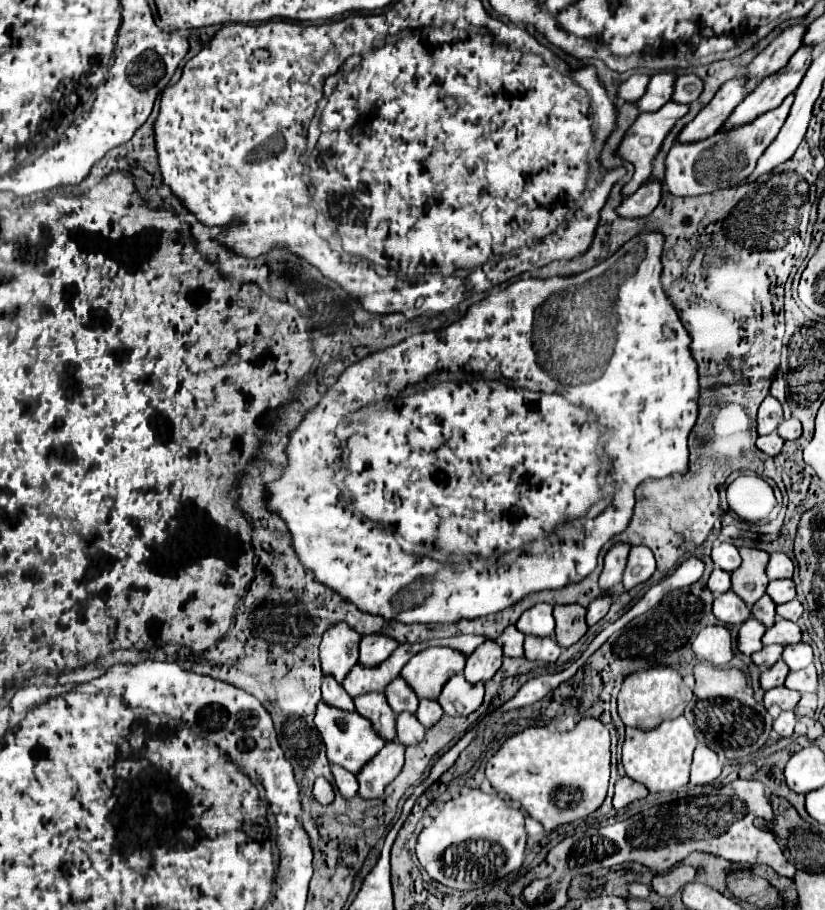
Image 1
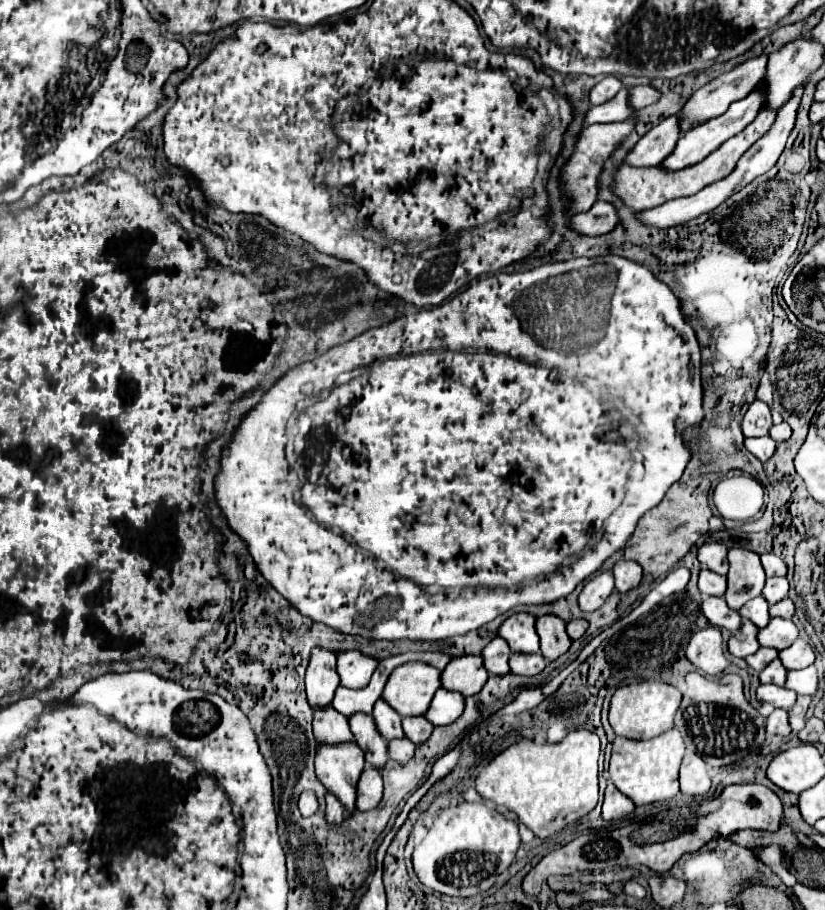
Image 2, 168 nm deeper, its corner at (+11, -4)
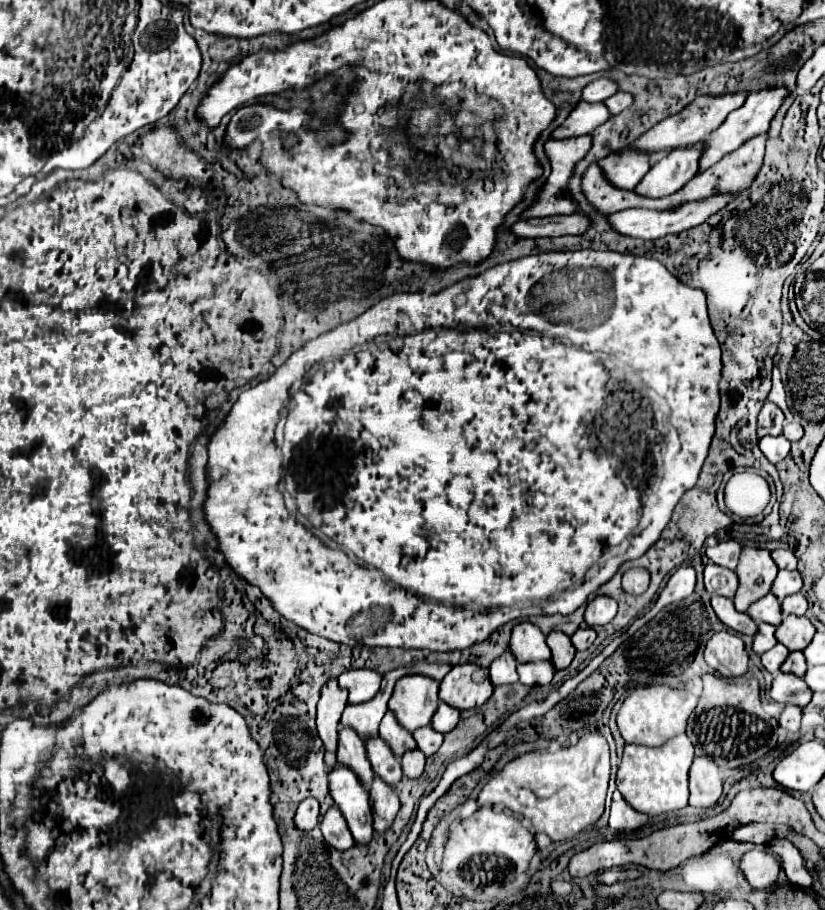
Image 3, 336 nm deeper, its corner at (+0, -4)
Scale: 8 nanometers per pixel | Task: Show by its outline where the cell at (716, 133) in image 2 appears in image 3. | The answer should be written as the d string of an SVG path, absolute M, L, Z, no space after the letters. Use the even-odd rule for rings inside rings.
M702 145L670 151L664 159L652 165L652 169L634 191L640 191L640 195L646 197L666 197L678 191L682 185L698 175L702 153Z

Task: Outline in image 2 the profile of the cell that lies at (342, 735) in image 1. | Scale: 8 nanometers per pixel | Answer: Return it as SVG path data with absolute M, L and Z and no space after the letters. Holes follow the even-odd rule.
M355 743L321 745L315 757L317 779L345 807L345 815L355 811L355 787L365 767L363 751Z

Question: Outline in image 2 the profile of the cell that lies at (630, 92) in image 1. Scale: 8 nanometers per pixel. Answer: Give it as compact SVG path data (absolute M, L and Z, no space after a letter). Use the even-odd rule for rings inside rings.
M605 77L601 79L595 87L591 87L589 91L589 101L591 105L599 105L599 103L605 103L609 101L611 97L615 97L619 93L619 89L623 87L623 83L617 79L617 77Z

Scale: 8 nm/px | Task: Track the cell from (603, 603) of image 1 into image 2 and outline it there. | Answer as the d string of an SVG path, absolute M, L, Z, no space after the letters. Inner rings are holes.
M575 619L571 623L567 623L567 635L571 641L577 641L579 637L583 637L583 633L587 631L589 623L585 619Z

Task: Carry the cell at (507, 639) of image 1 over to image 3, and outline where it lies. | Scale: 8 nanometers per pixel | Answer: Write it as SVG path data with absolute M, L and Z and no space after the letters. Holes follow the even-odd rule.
M506 649L498 659L490 663L490 681L496 685L506 685L506 683L516 683L518 673L516 673L516 657L512 655L510 649Z

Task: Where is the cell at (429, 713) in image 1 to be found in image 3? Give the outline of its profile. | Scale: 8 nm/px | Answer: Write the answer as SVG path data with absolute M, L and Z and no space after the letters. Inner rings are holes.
M426 725L426 727L420 727L420 729L414 731L414 739L418 743L418 749L422 749L426 757L430 757L440 749L440 745L444 741L444 735L434 731L434 727Z

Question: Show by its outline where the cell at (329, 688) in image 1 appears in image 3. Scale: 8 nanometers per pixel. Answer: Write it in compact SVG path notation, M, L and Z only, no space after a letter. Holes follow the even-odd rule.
M344 727L338 733L338 749L336 749L336 759L338 763L348 765L352 771L358 773L360 781L364 787L368 787L374 779L374 771L370 767L370 761L366 757L366 747L364 741L358 737L358 733L352 727Z

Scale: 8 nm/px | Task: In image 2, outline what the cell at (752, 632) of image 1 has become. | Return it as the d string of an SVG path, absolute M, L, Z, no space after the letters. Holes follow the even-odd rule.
M743 621L741 629L737 633L733 633L729 639L729 651L735 657L747 657L747 655L755 653L759 649L757 633L759 633L759 629L751 621Z

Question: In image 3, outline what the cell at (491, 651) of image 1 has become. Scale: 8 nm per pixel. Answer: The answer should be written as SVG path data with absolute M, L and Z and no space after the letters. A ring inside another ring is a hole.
M470 663L454 665L440 683L440 699L460 711L480 707L490 699L492 691L488 669Z

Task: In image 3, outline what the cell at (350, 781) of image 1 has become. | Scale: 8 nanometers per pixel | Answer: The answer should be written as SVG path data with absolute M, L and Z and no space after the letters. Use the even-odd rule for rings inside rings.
M338 807L328 809L328 813L320 821L320 829L326 843L336 847L338 851L346 851L354 845L354 839L350 839L350 829L346 827L346 819L342 819L342 811L338 811Z

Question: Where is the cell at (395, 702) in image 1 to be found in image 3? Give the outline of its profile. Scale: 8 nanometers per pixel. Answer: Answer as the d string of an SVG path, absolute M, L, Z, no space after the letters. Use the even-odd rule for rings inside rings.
M388 711L380 723L380 737L390 745L396 757L402 757L410 749L416 749L416 741L412 733L398 723L392 711Z

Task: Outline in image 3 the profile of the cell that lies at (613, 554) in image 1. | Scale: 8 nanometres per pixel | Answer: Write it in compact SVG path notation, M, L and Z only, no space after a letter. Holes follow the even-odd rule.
M596 595L588 605L586 605L586 623L590 627L596 627L596 625L606 625L614 619L616 615L616 601L608 595Z

